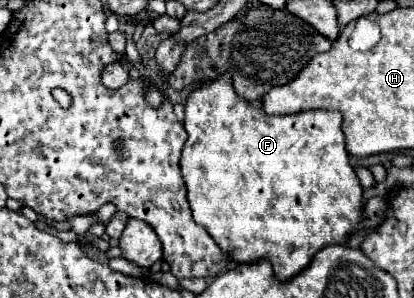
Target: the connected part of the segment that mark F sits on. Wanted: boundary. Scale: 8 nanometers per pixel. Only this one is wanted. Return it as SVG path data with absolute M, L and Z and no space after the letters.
M221 76L221 80L213 80L209 84L203 84L195 92L189 94L187 104L185 104L185 130L189 134L183 154L181 154L181 172L187 184L187 198L189 206L193 210L193 218L197 224L205 226L211 238L219 244L219 248L237 264L253 264L259 260L269 260L275 272L277 282L287 282L293 276L297 276L301 270L305 270L313 256L323 250L329 244L341 244L345 246L349 236L361 226L365 218L365 208L363 208L363 186L349 164L349 154L345 150L345 136L339 130L341 128L341 114L331 112L331 110L309 110L309 112L299 112L299 114L289 114L289 116L267 116L259 106L251 106L247 100L241 100L233 92L233 84L229 84L229 76Z

